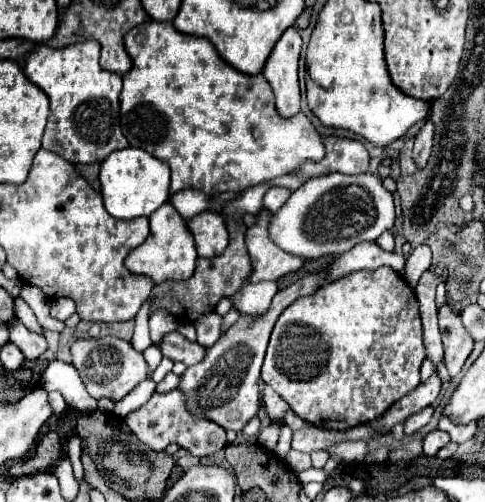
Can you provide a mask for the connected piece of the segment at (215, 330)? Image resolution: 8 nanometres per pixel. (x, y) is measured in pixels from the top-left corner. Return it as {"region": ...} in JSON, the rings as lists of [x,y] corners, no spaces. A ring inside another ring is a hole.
{"region":[[[217,313],[201,317],[195,329],[197,329],[197,343],[201,343],[203,347],[211,347],[221,337],[221,317]]]}

